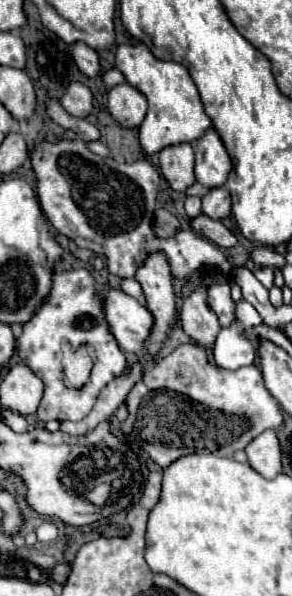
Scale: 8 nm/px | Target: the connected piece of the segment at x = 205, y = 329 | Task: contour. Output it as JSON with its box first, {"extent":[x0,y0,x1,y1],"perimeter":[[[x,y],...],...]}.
{"extent":[181,291,221,347],"perimeter":[[[193,291],[181,307],[183,331],[201,347],[211,347],[221,329],[217,315],[207,303],[203,291]]]}

